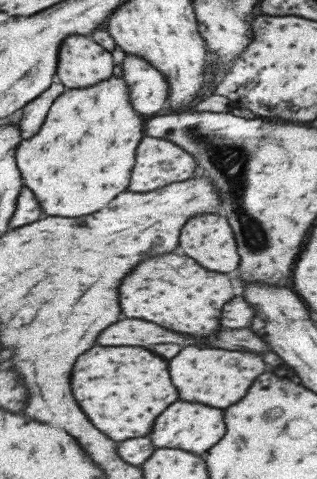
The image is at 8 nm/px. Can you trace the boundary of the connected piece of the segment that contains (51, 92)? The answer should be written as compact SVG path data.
M53 81L52 84L43 91L42 94L35 96L29 103L20 108L21 118L18 122L18 131L22 139L29 139L35 135L35 131L41 127L51 103L65 91L65 86L59 81Z

